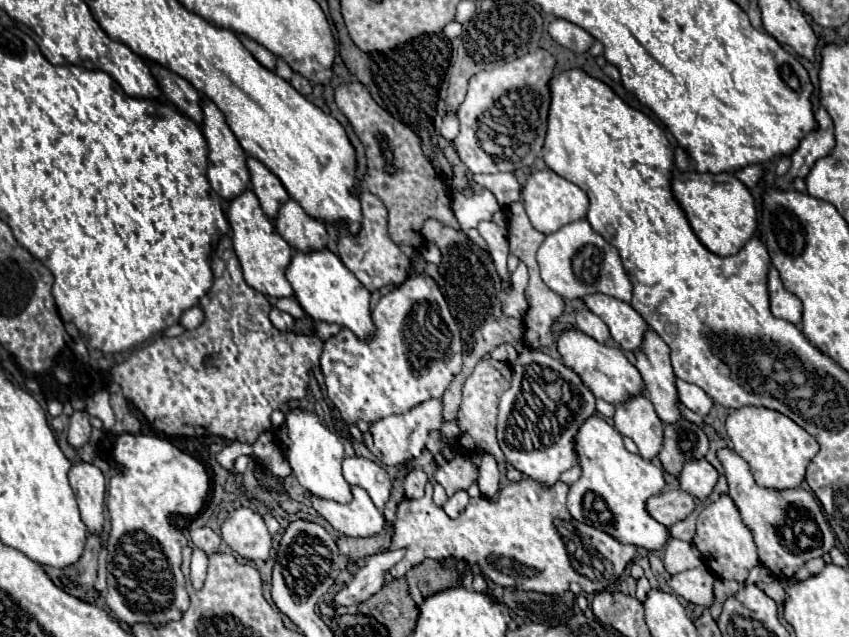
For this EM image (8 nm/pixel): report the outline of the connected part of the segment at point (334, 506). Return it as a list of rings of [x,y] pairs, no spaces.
[[[352,487],[350,503],[336,503],[308,493],[310,505],[342,535],[370,537],[384,529],[384,517],[362,487]]]

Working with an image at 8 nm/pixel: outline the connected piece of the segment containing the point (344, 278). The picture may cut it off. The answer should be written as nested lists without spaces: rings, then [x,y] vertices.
[[[330,249],[318,251],[294,251],[292,261],[286,269],[286,279],[294,289],[294,297],[300,307],[314,319],[326,323],[338,323],[352,329],[360,339],[366,339],[374,331],[370,317],[370,291],[342,265],[340,257]]]

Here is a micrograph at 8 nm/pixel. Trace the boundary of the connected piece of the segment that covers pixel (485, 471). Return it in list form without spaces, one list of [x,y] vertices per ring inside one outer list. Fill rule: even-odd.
[[[484,455],[481,459],[481,463],[477,469],[477,481],[480,485],[480,491],[486,499],[492,499],[496,495],[496,491],[499,491],[499,478],[500,472],[498,464],[494,461],[492,455]]]

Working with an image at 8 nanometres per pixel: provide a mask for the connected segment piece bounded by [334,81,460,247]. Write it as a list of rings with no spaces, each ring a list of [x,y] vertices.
[[[358,81],[338,85],[334,91],[334,101],[338,109],[346,115],[346,119],[354,127],[354,133],[366,149],[368,171],[374,173],[364,175],[364,187],[370,193],[378,195],[388,207],[388,233],[392,241],[398,245],[404,243],[412,247],[422,247],[424,239],[420,235],[420,229],[428,217],[434,217],[444,225],[460,229],[450,209],[450,191],[446,189],[444,179],[424,157],[416,133],[412,133],[404,123],[396,121],[390,113],[378,107],[376,101],[370,97],[368,89]]]

